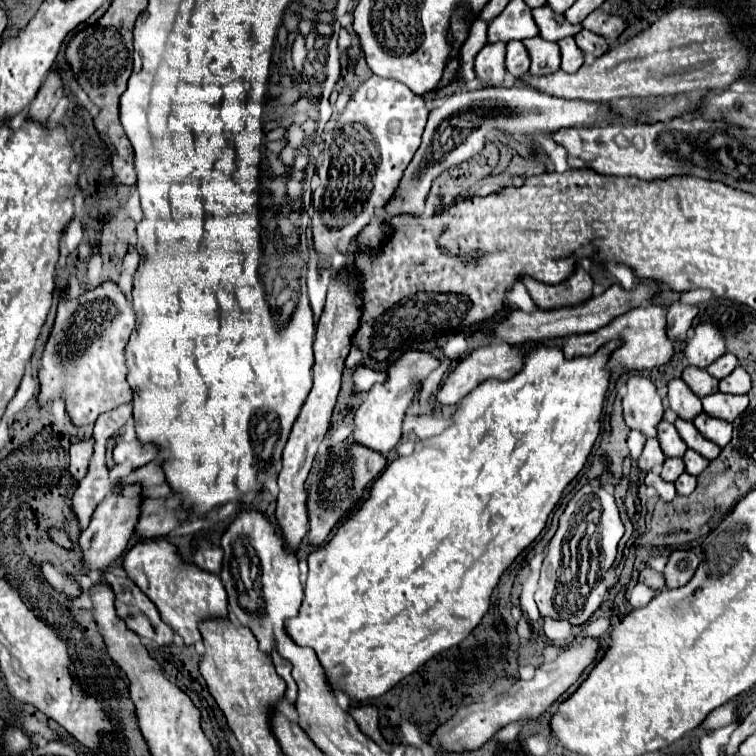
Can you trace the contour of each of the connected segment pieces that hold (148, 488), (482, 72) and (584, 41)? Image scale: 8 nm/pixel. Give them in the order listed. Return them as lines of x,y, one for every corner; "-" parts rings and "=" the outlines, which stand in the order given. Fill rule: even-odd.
162,457
156,459
156,461
150,461
144,467
138,467
128,477
124,477
120,481
120,485
140,481
142,483
144,497
170,497
170,495
174,495
174,491
172,491
172,487
166,481
166,475
162,471
162,465
164,465
164,459
=
488,43
482,47
482,51
476,55
476,75
482,81
490,81
494,85
502,83
504,75
506,75
506,65
504,65
504,57
506,57
506,43
=
582,29
574,39
576,39
576,43
580,45
580,49
584,53
590,53
594,57
600,57
600,55
604,55
608,51
608,41
604,37
600,37
600,35
592,33
592,31

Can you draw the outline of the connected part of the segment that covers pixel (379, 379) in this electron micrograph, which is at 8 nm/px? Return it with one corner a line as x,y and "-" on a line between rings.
358,365
352,373
352,389
354,393
366,393
370,391
376,383
386,383
388,371
386,369
372,369
368,365

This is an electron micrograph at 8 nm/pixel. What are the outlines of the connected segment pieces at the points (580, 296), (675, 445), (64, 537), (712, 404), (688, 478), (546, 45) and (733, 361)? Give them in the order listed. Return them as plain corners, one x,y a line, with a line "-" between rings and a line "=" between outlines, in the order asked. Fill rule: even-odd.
576,265
574,273
556,285
538,283
536,279
526,277
526,275
522,275
518,281
526,285
534,303
544,309
582,303
586,297
592,295
592,285
594,285
592,277
582,269
582,265
=
662,421
658,425
658,439
660,439
660,445
664,447
666,457
682,457
686,453
686,449
688,449
688,445
678,435
676,427
672,423
668,423
668,421
=
50,527
48,529
48,535
50,535
50,539
54,541
54,543
58,543
60,547
64,547
64,549
74,549
76,547
76,543
68,537
68,533
64,531
64,529
58,529
58,527
=
712,393
702,399
702,409
716,417
734,421
748,407
748,395
730,395
730,393
=
682,473
682,475
680,475
680,479
676,479
676,481
674,481
674,485
676,485
678,495
690,495
690,493
696,489
698,479
696,479
694,475
690,475
690,473
=
530,37
522,41
530,53
532,75
548,75
560,69
560,47
558,43
550,43
542,37
=
726,353
726,355
722,355
720,359
716,359
712,365
708,365
706,369
708,369
708,373
710,373
712,377
716,377
716,379
724,379
726,375
730,375
730,373
734,371
736,365
738,365
736,355

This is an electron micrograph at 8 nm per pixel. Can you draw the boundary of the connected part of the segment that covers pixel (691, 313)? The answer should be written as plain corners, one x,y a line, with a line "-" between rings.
676,301
668,311
668,335
672,339
686,339
686,331
690,329
696,315
698,315
696,305

